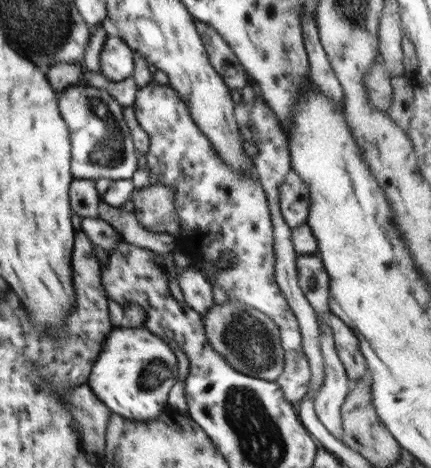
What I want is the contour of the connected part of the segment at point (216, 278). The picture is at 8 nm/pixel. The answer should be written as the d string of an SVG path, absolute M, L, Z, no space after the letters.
M154 78L150 79L146 86L140 87L136 92L132 107L136 120L149 136L149 150L146 158L150 185L160 183L176 188L175 206L178 217L180 217L180 225L182 225L180 234L175 235L176 248L190 254L192 263L189 266L199 268L200 264L204 262L204 251L210 250L212 244L218 242L222 236L224 252L234 254L232 272L218 272L218 274L206 276L206 278L212 286L214 283L220 283L220 287L226 291L226 295L240 301L243 308L259 310L276 323L276 327L280 331L280 342L285 352L284 369L276 381L286 400L297 405L297 402L304 397L309 389L311 370L302 348L302 336L297 318L275 280L274 261L276 261L276 256L274 254L273 226L267 197L256 173L252 171L240 173L222 161L218 151L211 146L210 139L198 129L198 125L194 124L194 119L188 113L188 105L184 104L180 95L169 85L159 84Z

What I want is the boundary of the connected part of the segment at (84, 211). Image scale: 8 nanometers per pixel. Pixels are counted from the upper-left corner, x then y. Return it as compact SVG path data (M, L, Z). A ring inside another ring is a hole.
M72 179L69 188L70 207L73 214L84 218L98 218L102 197L96 191L94 179Z

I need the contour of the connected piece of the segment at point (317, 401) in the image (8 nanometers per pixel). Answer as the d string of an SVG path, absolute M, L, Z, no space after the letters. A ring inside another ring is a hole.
M317 312L318 326L320 326L320 352L324 358L324 382L320 391L313 399L314 411L320 423L334 437L342 435L341 407L350 391L349 380L343 363L335 348L335 340L327 315Z

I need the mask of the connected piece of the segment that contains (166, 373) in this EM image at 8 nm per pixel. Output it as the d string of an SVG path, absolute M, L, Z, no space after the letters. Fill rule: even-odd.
M123 325L109 332L86 383L92 388L92 393L98 400L112 413L132 421L152 421L164 413L164 408L168 404L168 393L178 381L178 374L178 360L167 342L145 327L130 328Z

